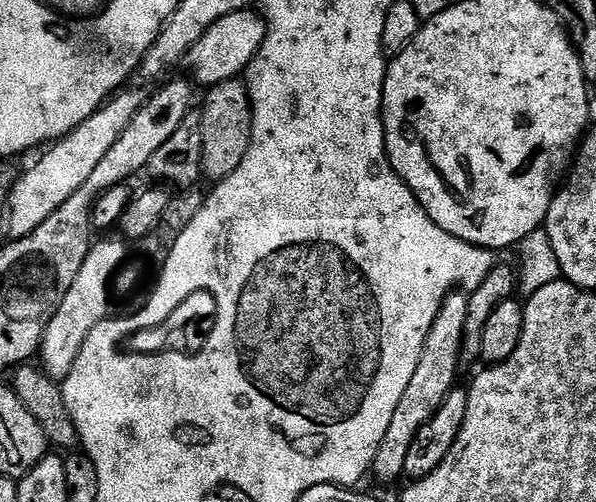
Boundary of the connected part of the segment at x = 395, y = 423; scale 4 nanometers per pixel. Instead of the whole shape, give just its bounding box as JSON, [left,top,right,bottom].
[371,290,468,484]

